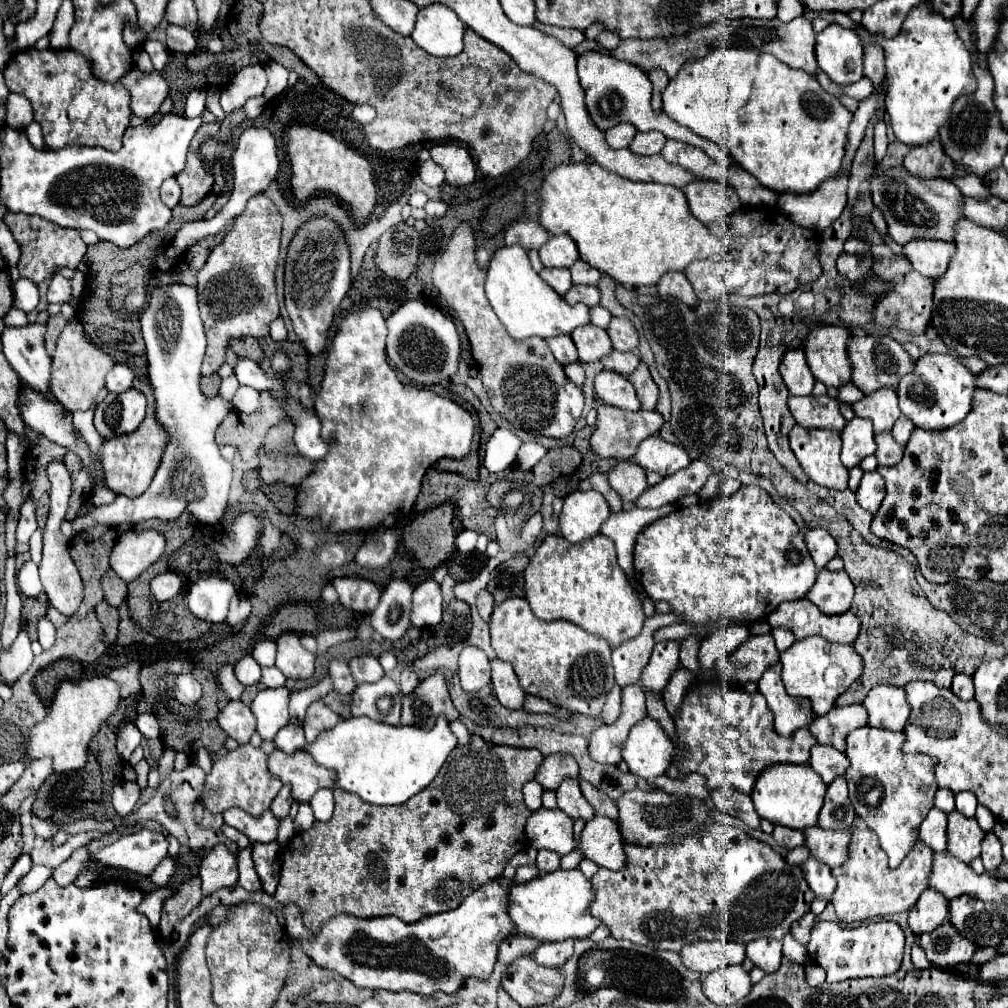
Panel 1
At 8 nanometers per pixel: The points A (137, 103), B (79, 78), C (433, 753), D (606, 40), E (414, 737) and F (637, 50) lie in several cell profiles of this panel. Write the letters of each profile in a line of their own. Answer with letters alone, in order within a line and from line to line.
A
B
C E
D
F

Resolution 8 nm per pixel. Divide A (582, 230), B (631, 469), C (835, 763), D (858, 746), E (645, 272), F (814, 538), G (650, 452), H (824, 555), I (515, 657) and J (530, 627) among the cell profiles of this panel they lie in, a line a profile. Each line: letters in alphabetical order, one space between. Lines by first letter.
A E
B
C
D
F H
G
I J

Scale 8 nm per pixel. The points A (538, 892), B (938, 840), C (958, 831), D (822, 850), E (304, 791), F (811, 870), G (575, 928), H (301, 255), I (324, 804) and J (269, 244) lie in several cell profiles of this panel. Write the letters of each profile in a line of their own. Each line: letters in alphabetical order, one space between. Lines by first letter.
A G
B
C
D
E
F
H
I
J

